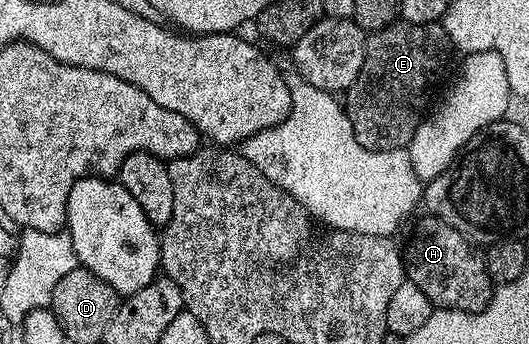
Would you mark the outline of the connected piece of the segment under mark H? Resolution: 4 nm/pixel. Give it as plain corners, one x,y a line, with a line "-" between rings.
426,215
417,224
409,245
404,245
403,259
408,283
419,286
423,294
437,308
450,308
460,312
481,312
493,297
493,279
485,265
484,255
470,244
459,230
447,222

